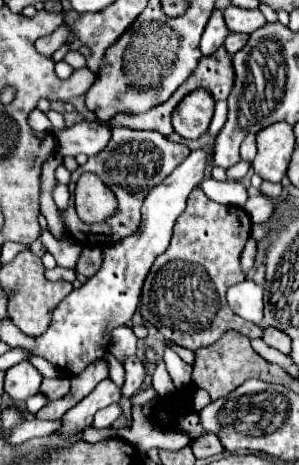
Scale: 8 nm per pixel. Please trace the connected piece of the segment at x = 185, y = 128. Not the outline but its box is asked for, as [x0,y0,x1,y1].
[172,90,214,138]

